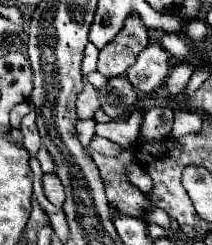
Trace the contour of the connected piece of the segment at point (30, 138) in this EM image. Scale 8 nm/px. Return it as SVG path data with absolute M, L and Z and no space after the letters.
M32 110L28 116L22 118L22 126L20 132L24 136L24 148L28 150L30 156L36 156L40 150L40 134L36 128L36 112Z

